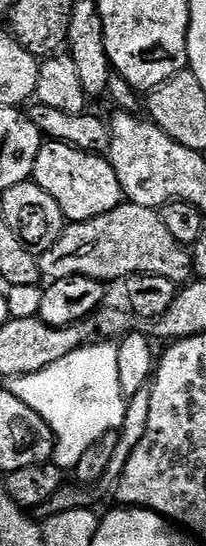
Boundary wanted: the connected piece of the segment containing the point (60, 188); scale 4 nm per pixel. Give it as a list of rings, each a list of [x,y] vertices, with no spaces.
[[[47,141],[42,145],[36,156],[33,181],[44,188],[56,204],[60,204],[60,212],[67,223],[104,216],[104,212],[112,212],[112,208],[122,205],[124,201],[120,180],[116,180],[116,172],[105,157],[80,152],[63,142]]]

